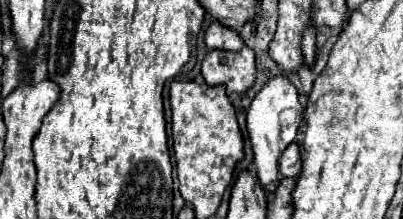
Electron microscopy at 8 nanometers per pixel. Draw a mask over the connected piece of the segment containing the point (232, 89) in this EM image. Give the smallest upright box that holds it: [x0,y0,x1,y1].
[202,46,256,94]

